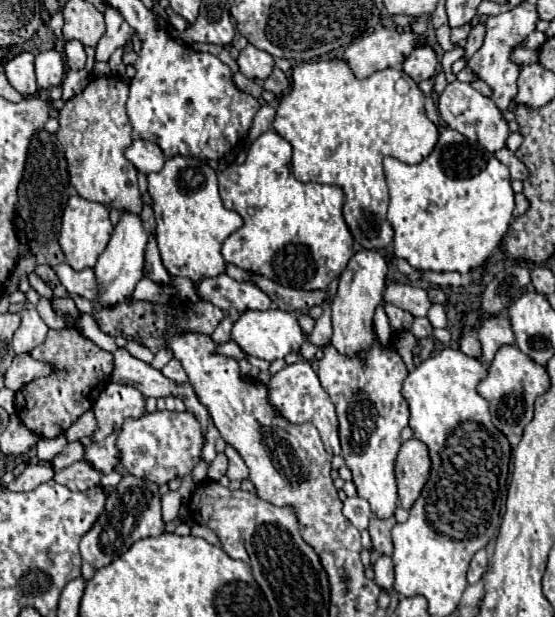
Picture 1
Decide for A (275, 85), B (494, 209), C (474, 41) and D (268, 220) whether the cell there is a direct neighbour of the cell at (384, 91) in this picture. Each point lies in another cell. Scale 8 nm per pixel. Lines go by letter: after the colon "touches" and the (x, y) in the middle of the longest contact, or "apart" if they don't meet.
A: touches (288, 87)
B: touches (386, 179)
C: apart
D: touches (317, 182)

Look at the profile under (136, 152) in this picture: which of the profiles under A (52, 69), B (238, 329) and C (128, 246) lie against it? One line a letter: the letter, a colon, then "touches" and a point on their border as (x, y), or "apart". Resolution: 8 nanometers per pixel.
A: apart
B: apart
C: apart

